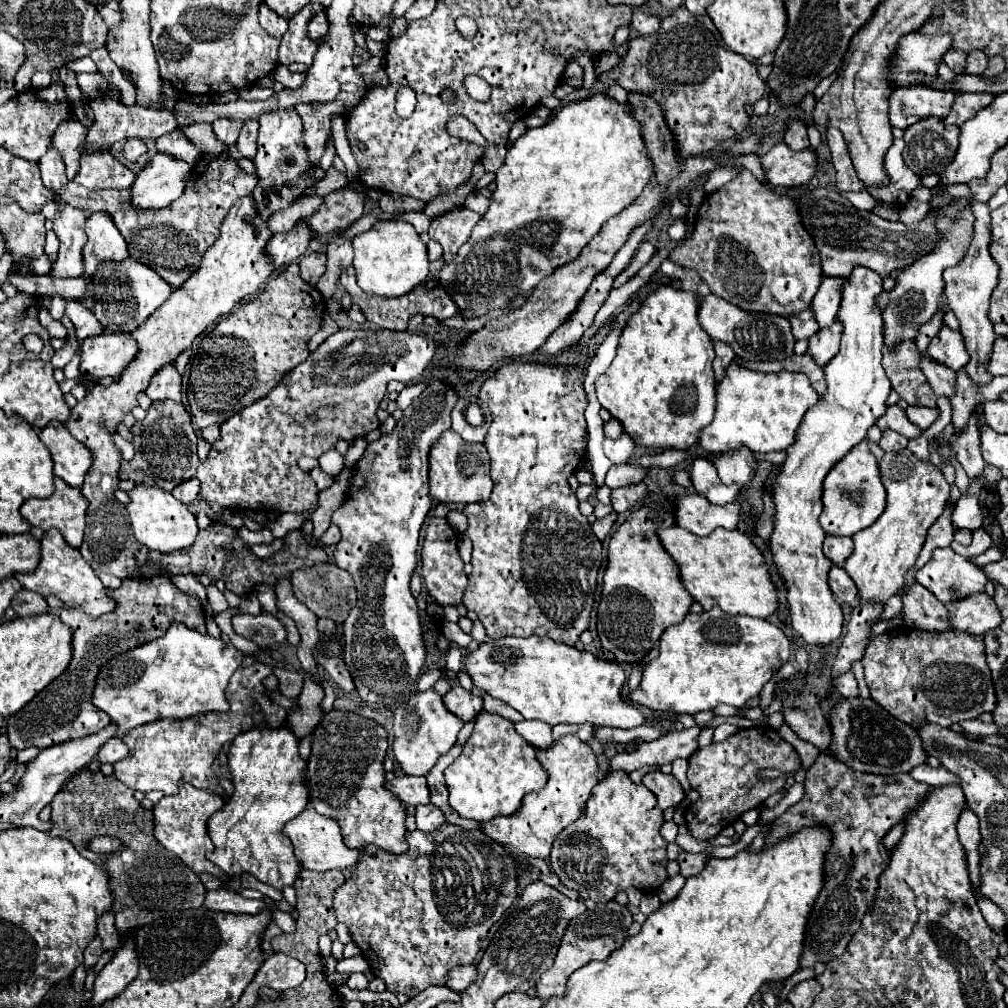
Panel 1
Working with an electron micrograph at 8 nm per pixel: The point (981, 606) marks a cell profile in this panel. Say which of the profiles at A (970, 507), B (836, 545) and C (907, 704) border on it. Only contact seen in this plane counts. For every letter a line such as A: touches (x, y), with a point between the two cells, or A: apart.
A: apart
B: apart
C: touches (968, 632)

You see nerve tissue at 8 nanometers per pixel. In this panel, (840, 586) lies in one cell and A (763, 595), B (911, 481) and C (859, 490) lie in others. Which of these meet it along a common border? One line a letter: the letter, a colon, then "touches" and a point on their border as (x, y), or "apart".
A: apart
B: touches (851, 581)
C: apart

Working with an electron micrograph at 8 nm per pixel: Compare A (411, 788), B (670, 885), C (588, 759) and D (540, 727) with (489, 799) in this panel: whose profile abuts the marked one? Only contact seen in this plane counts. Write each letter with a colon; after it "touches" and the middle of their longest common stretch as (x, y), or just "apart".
A: apart
B: apart
C: touches (525, 794)
D: touches (522, 736)

